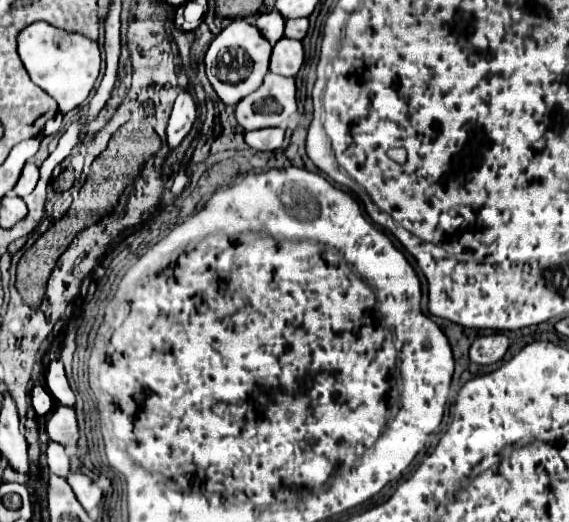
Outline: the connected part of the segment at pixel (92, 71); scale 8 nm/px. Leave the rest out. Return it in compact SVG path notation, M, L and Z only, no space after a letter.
M37 21L18 34L17 43L18 54L32 82L58 102L62 114L78 108L88 98L100 72L100 50L96 42L82 34L62 32L47 22Z

